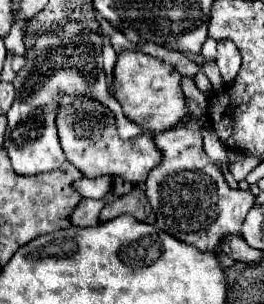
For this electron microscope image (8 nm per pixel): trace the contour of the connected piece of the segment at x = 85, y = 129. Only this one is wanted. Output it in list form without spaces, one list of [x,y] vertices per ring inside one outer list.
[[[60,94],[58,118],[56,118],[58,138],[62,150],[70,164],[74,164],[86,178],[96,176],[122,176],[132,184],[142,184],[150,172],[160,162],[160,150],[156,148],[150,134],[140,134],[132,140],[122,140],[116,130],[116,118],[110,108],[102,106],[98,100],[80,94]]]

